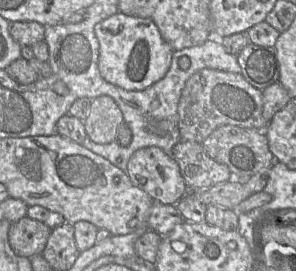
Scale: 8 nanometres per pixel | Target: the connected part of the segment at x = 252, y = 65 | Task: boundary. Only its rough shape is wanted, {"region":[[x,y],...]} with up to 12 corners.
{"region":[[249,42],[236,56],[261,91],[279,81],[274,47]]}

